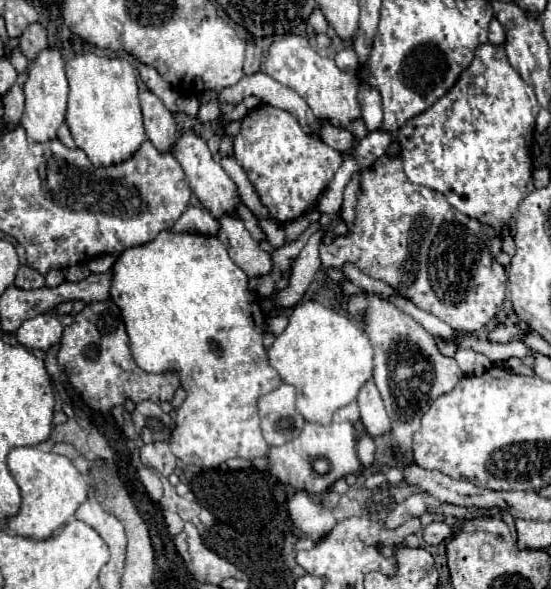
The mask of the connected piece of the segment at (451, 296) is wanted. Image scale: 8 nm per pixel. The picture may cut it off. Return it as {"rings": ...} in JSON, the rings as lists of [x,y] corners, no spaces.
{"rings":[[[393,140],[381,158],[359,172],[355,228],[345,236],[335,238],[331,246],[321,246],[321,262],[325,268],[343,268],[347,262],[355,264],[363,274],[391,284],[415,306],[435,314],[451,328],[485,328],[495,318],[505,298],[505,268],[495,262],[495,254],[501,252],[501,240],[495,236],[491,226],[469,216],[465,222],[459,218],[463,216],[455,212],[443,194],[407,180],[403,172],[401,146]]]}

